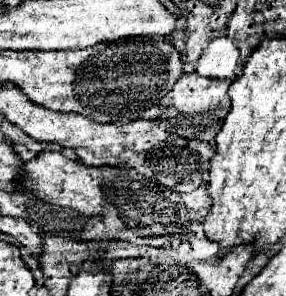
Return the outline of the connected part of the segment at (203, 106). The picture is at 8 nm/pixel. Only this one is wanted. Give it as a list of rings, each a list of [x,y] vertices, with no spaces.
[[[197,73],[181,75],[175,81],[173,89],[161,99],[161,105],[165,107],[161,117],[171,119],[169,125],[171,125],[175,135],[209,143],[219,133],[219,129],[221,129],[221,125],[229,113],[229,107],[231,107],[231,101],[227,95],[229,85],[231,85],[231,81],[215,81],[215,79],[199,77]]]

